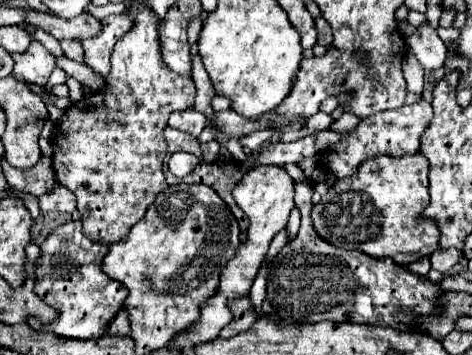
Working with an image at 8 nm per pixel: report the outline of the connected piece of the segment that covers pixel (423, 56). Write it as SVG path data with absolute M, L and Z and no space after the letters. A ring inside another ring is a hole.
M423 23L421 27L417 27L417 31L407 39L407 45L411 47L413 55L417 57L419 65L425 71L443 67L445 57L447 57L447 47L439 39L437 31L431 29L431 27L427 27L427 23Z

